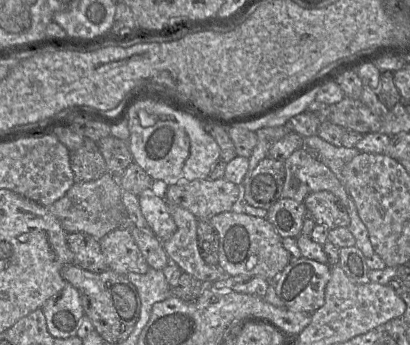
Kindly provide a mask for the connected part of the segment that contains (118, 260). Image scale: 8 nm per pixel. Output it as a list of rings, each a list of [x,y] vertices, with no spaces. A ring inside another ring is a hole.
[[[116,229],[100,241],[107,268],[119,274],[145,274],[150,266],[146,262],[130,229]]]

